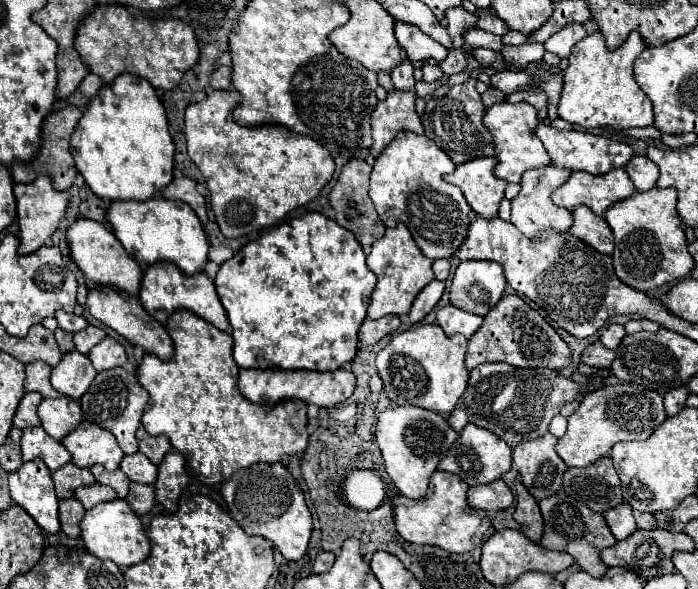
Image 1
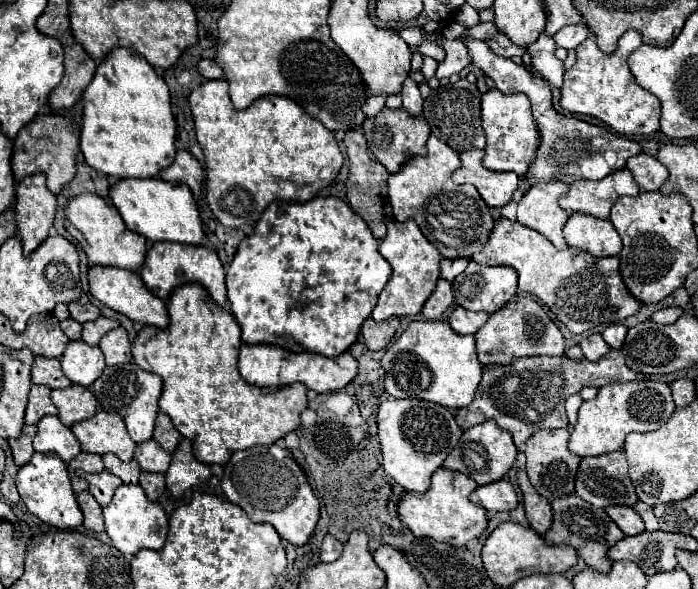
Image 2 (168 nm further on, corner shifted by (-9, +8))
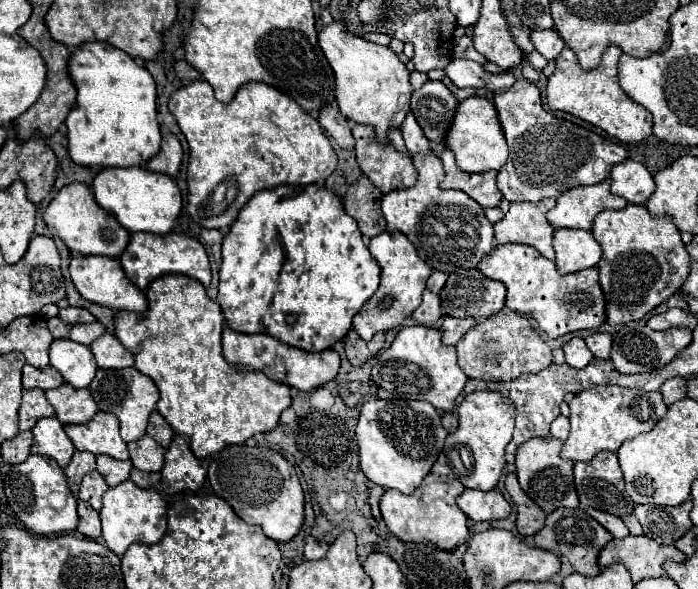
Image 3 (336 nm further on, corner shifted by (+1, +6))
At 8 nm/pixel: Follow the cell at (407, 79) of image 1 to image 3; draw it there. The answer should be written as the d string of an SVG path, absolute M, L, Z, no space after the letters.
M411 111L405 115L405 121L403 121L403 125L401 125L401 135L403 135L405 145L407 145L407 151L409 151L411 155L423 153L423 151L431 151L431 145L429 145L429 141L425 139L425 135L423 135L421 127L417 125L417 121L415 121L415 117L413 117Z

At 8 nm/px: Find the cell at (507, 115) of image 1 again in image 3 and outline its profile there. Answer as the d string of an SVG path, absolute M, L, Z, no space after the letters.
M469 97L459 103L457 117L453 119L453 129L449 129L449 145L455 153L457 165L467 173L483 173L483 171L499 171L509 157L505 133L501 129L497 109L493 107L491 99L485 97Z

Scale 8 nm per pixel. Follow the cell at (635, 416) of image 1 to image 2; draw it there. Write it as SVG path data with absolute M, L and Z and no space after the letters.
M629 381L611 383L599 389L595 399L583 401L579 409L577 425L569 439L569 449L579 457L603 455L611 451L621 451L627 433L647 433L659 429L675 411L671 399L671 389L661 381Z

